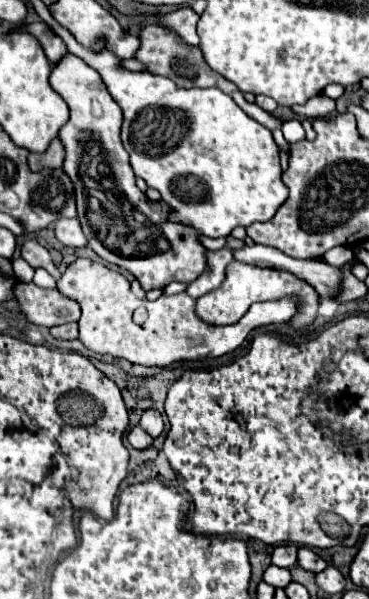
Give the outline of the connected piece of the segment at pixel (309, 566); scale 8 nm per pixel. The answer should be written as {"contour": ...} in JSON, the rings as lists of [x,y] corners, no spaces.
{"contour":[[[300,548],[298,550],[298,564],[304,568],[304,570],[310,570],[310,572],[314,572],[314,574],[318,574],[318,572],[322,572],[328,564],[318,556],[318,554],[314,554],[310,548]]]}

